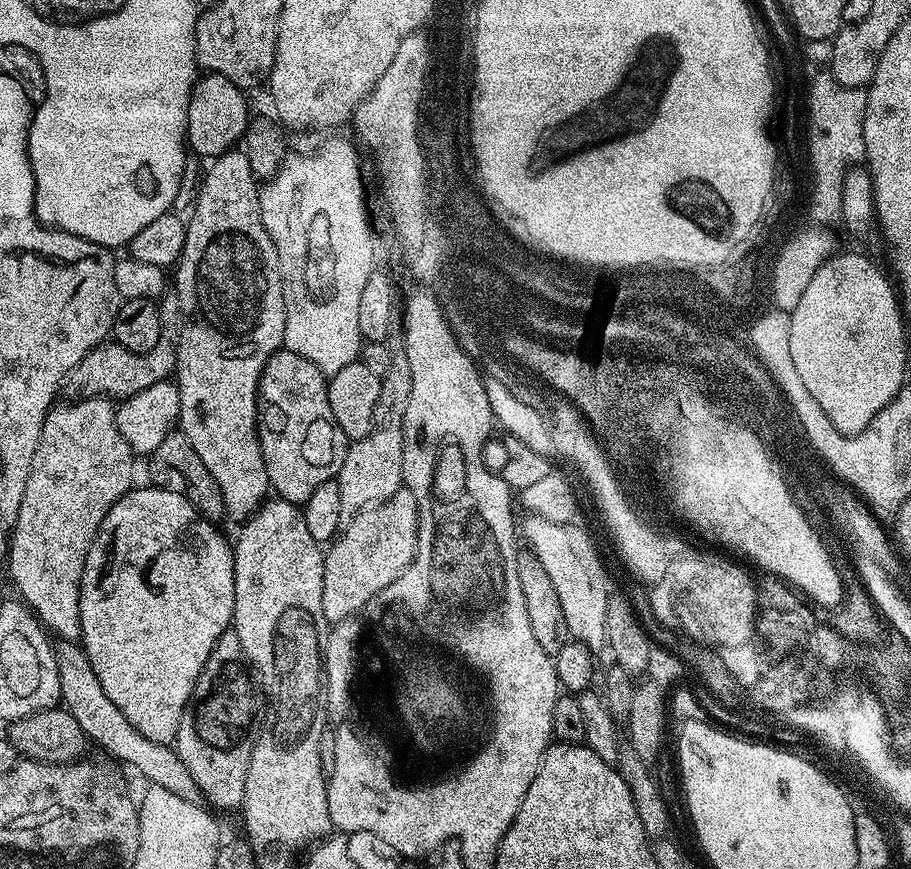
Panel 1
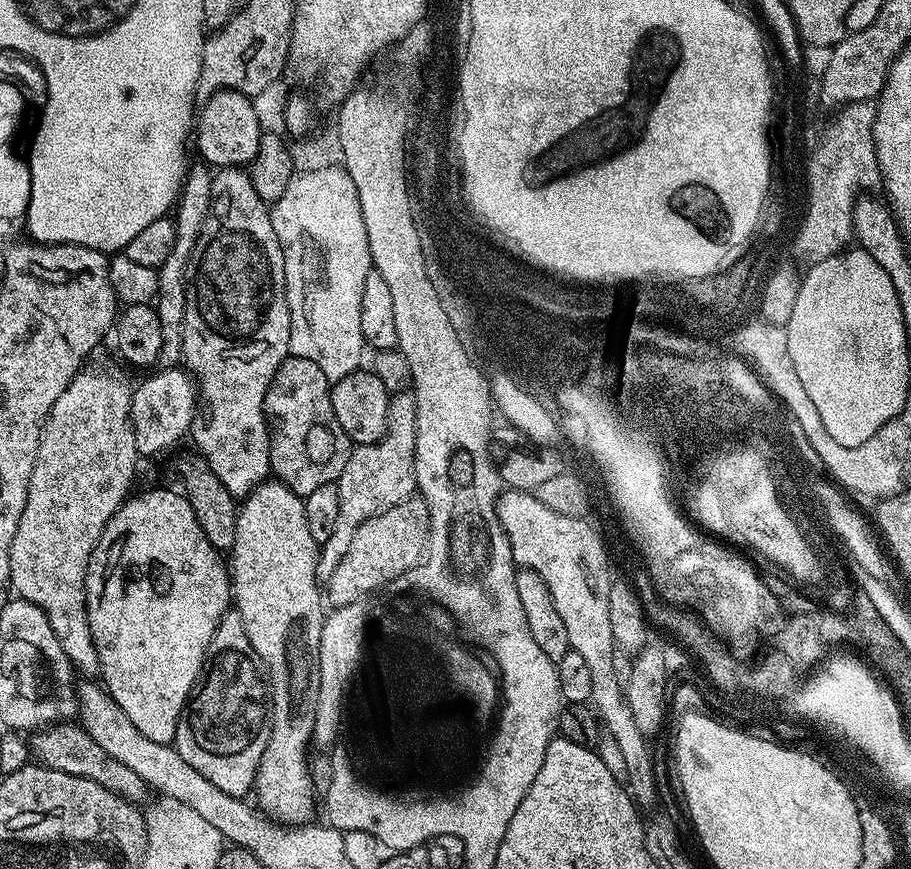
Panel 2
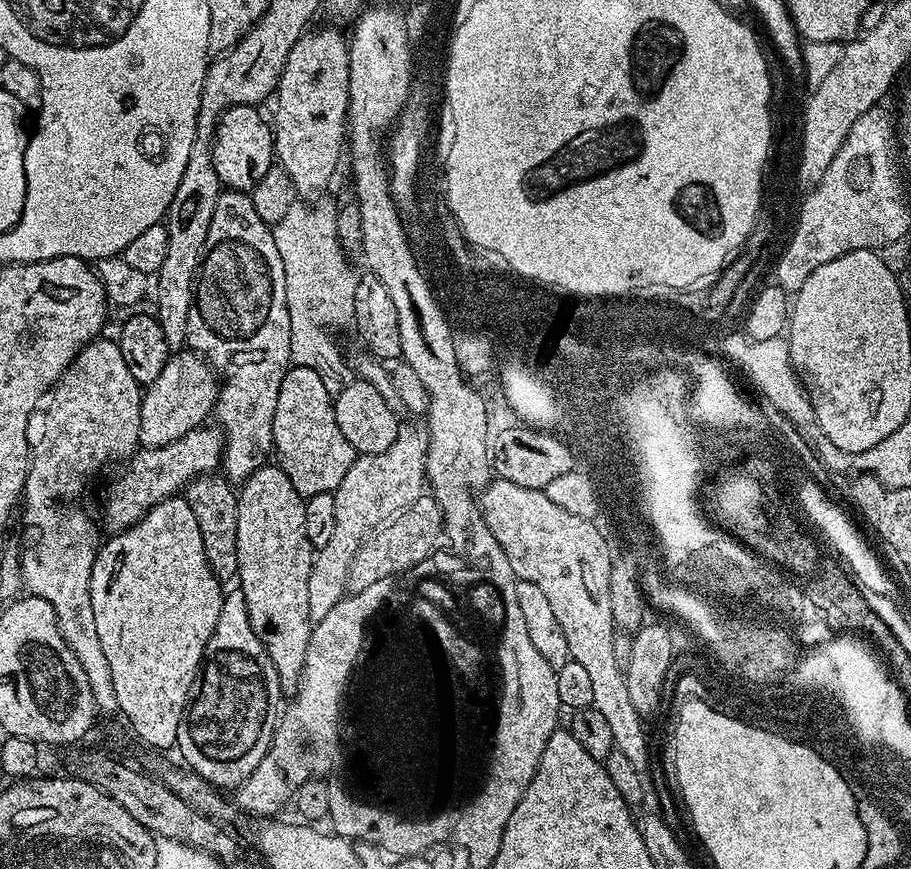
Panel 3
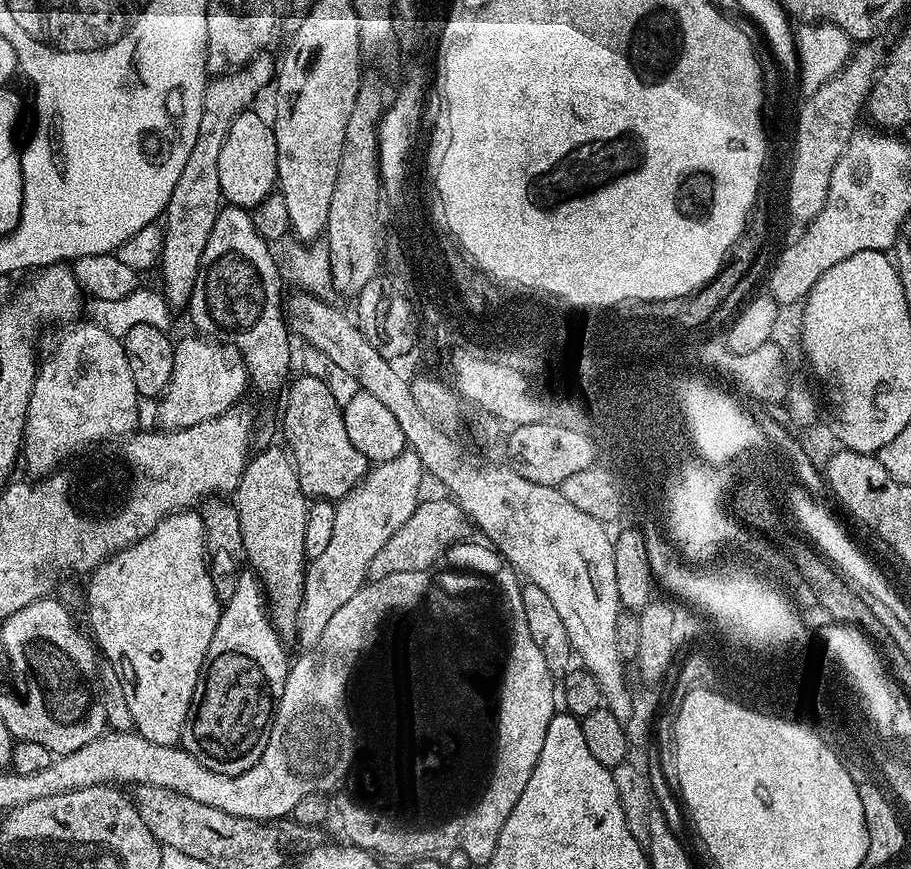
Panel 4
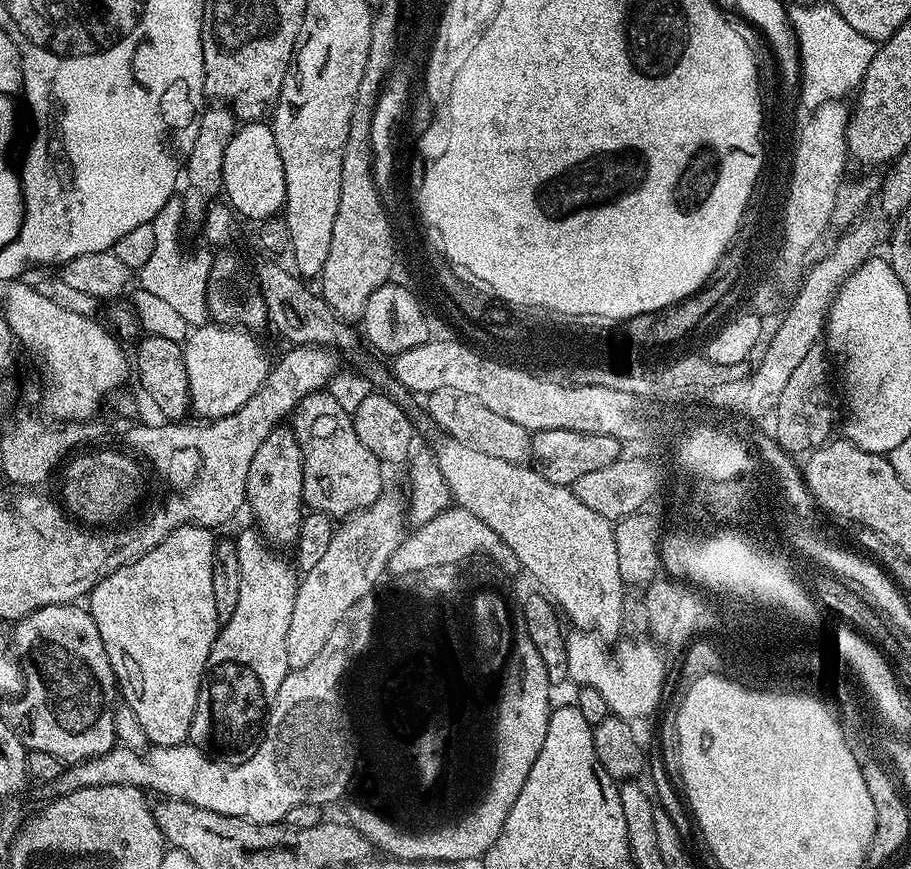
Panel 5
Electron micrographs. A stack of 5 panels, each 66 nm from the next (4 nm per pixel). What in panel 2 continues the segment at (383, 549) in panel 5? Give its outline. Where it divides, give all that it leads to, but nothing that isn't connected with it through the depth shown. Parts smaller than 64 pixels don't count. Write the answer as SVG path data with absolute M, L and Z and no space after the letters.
M411 391L397 392L388 401L388 425L386 434L378 442L373 444L357 444L348 456L346 466L342 470L340 479L336 484L338 490L338 523L326 538L326 542L320 545L320 557L316 567L316 578L321 582L327 582L338 570L338 562L342 562L342 554L350 548L350 542L362 522L398 506L403 500L408 500L416 492L416 475L414 474L414 446L416 445L416 398Z

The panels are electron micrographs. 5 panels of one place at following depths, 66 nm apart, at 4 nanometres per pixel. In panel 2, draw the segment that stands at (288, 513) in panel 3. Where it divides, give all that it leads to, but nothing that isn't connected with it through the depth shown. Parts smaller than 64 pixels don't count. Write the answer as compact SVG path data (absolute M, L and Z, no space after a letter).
M269 478L258 485L249 496L243 497L236 513L234 546L230 553L232 600L234 610L242 618L242 626L246 626L246 638L250 638L250 646L254 646L258 658L262 658L264 670L268 674L272 726L266 750L256 771L254 797L256 796L255 803L264 815L289 826L309 823L313 819L312 807L318 804L309 772L308 743L311 745L314 740L312 731L316 725L318 707L314 665L317 663L316 649L320 646L326 615L326 608L322 603L322 584L316 578L319 557L320 545L314 542L310 526L306 526L303 499L294 494L294 490L290 490L275 478Z

